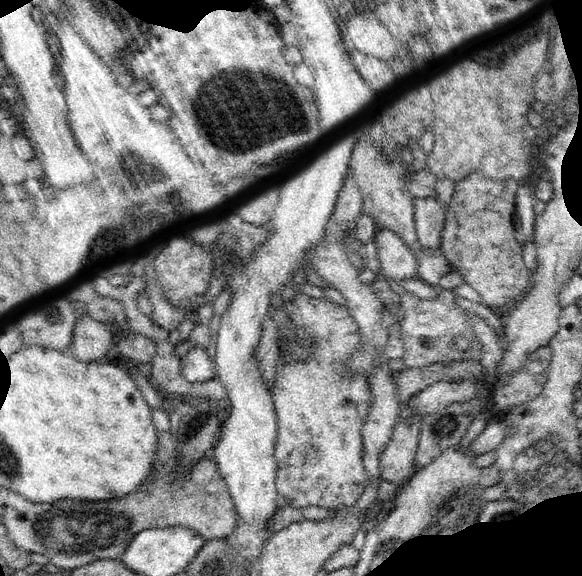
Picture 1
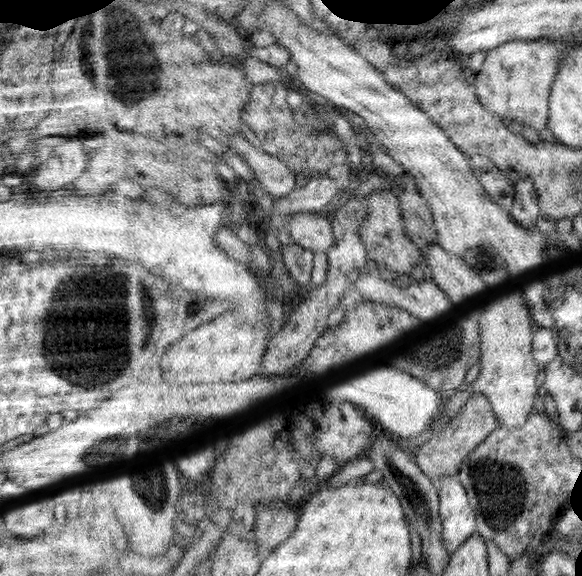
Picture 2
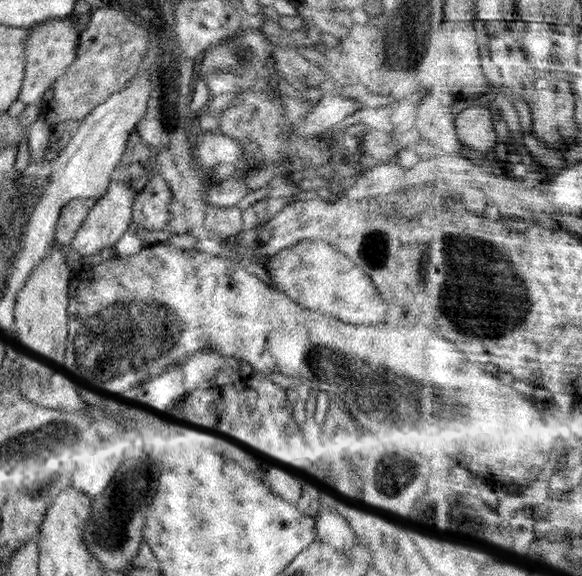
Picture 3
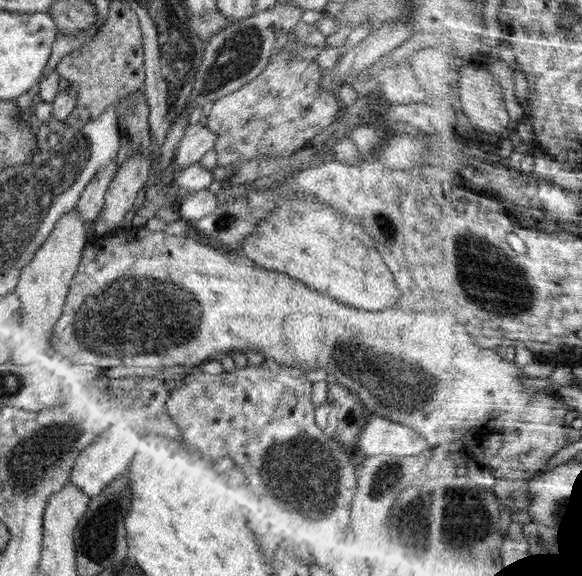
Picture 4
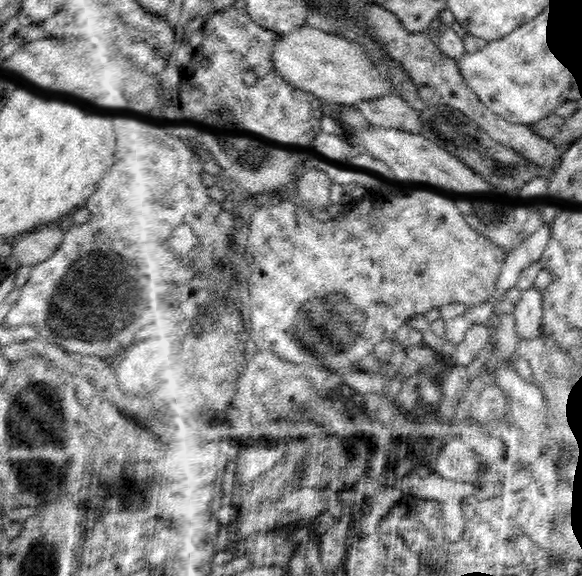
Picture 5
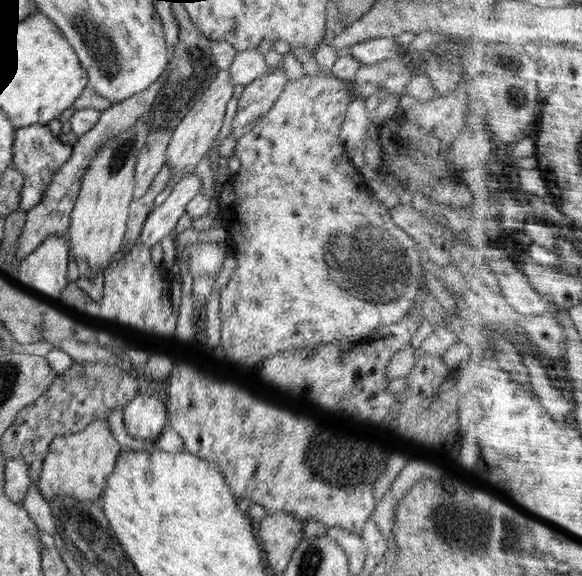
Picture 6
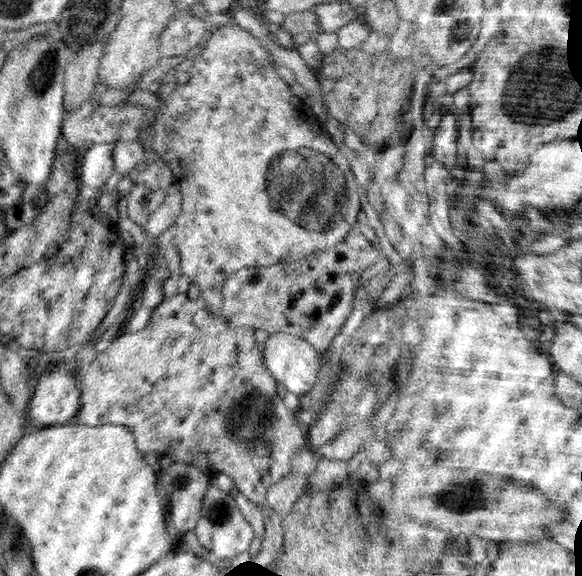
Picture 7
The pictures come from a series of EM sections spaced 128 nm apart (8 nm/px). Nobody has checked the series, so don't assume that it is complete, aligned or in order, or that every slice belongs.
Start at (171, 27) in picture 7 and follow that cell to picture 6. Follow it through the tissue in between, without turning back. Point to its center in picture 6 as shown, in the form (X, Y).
(254, 103)

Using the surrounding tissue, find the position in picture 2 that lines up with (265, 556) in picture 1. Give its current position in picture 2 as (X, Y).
(496, 428)

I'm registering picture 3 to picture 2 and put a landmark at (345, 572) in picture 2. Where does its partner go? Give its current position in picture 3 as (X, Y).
(236, 538)

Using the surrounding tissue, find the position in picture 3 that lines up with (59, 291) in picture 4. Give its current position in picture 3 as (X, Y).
(54, 316)

